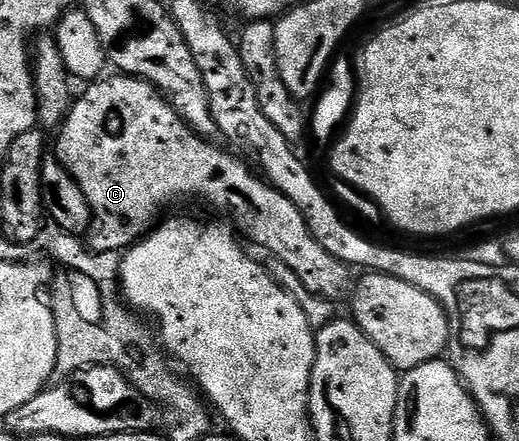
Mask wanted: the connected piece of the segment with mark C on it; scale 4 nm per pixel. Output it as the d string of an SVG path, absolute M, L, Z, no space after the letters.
M113 74L110 80L105 79L106 78L98 78L93 80L92 83L86 87L89 89L86 90L85 97L83 97L82 100L74 99L72 101L69 115L65 117L64 124L60 125L59 131L56 133L58 136L55 158L66 170L68 170L71 174L71 178L75 178L79 190L83 190L83 194L87 198L87 202L93 211L93 226L87 236L87 244L92 251L116 252L118 254L124 253L126 250L132 248L138 240L144 240L145 237L157 227L159 221L162 219L163 213L161 213L161 211L163 211L164 208L169 208L172 204L179 203L180 200L202 200L203 203L210 204L210 206L217 211L214 213L228 218L242 233L245 231L259 247L266 248L271 255L277 256L273 258L276 258L280 263L286 264L286 266L301 280L302 289L304 289L306 293L309 291L311 295L322 296L325 300L341 300L344 296L346 299L346 297L350 295L351 289L355 284L355 276L352 276L354 273L351 271L350 265L343 263L342 260L337 260L331 254L327 254L327 250L323 250L323 246L319 246L319 242L315 242L315 238L311 234L311 230L303 218L303 214L295 206L295 202L291 202L291 198L284 196L278 188L273 187L268 180L262 178L256 171L253 173L239 157L232 156L227 149L220 148L219 145L213 144L217 142L200 136L199 133L197 133L197 131L173 109L173 105L169 103L166 95L155 85L150 84L146 80L141 80L139 77L122 74Z

